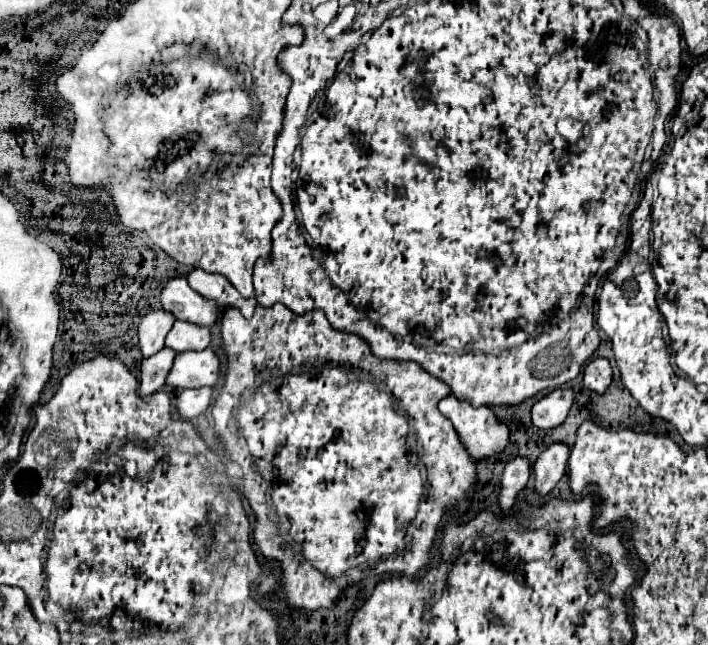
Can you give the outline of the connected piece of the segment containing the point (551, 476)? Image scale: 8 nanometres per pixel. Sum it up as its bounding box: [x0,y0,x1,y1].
[534,442,570,496]

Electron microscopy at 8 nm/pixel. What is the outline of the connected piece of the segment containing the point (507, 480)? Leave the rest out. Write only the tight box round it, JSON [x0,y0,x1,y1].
[498,458,530,514]

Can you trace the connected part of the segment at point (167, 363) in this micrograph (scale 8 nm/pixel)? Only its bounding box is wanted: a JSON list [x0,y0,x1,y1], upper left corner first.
[138,350,174,396]

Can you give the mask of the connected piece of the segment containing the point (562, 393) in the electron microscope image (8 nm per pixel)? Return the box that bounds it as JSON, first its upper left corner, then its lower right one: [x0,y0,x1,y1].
[532,386,574,430]

